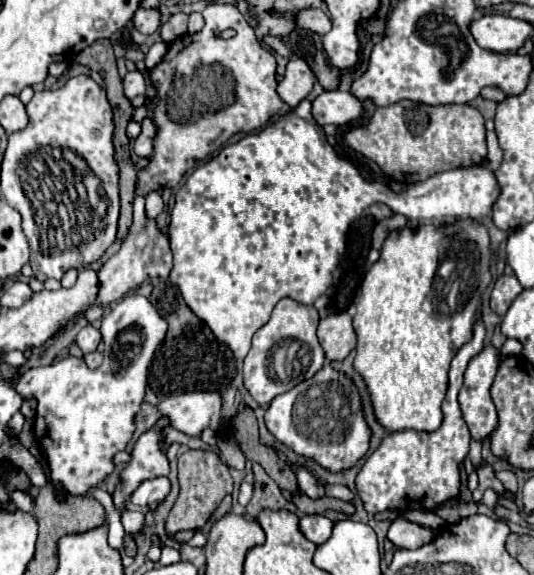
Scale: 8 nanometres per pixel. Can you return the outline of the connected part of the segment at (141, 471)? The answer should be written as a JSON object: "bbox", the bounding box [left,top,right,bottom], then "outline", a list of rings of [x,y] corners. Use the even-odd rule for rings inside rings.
{"bbox":[113,417,169,511],"outline":[[[159,417],[157,423],[137,439],[135,449],[131,451],[133,459],[121,471],[121,485],[113,493],[113,501],[119,511],[123,511],[123,503],[137,489],[139,483],[159,475],[169,475],[169,459],[163,453],[165,427],[169,427],[169,419]]]}

